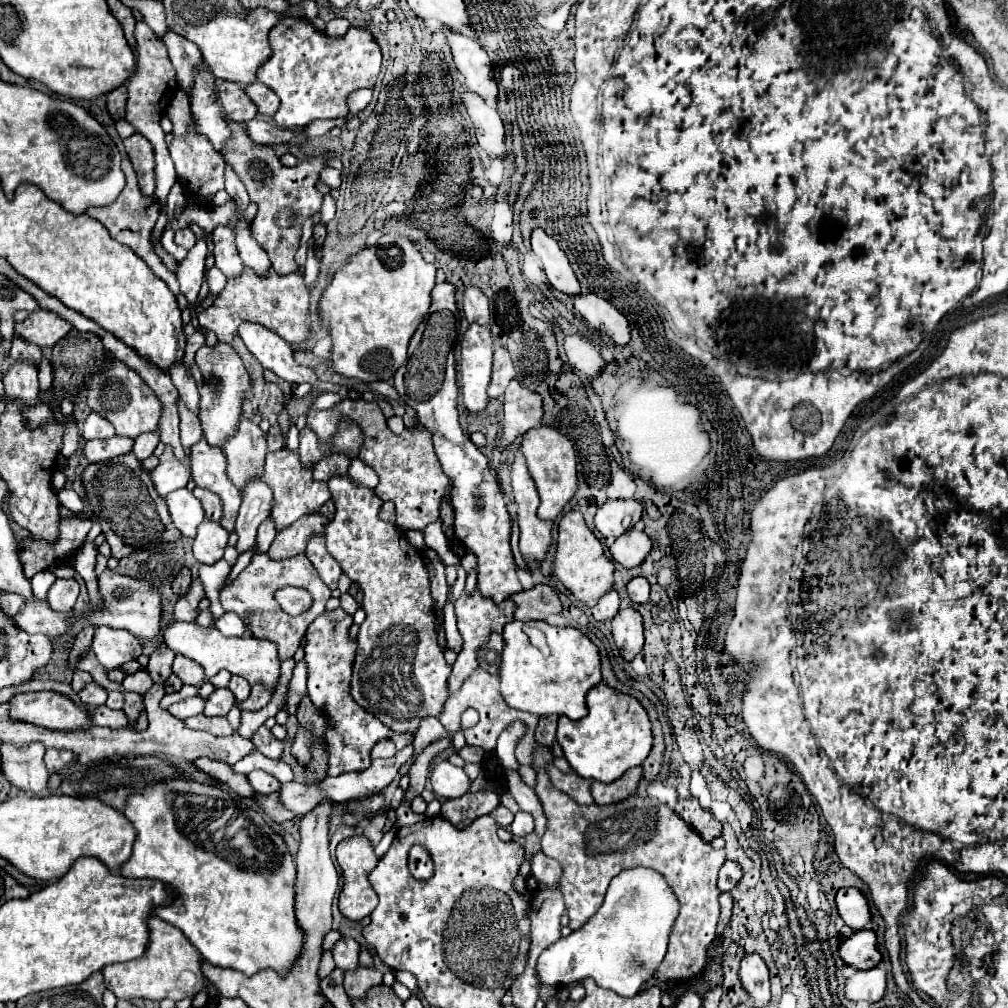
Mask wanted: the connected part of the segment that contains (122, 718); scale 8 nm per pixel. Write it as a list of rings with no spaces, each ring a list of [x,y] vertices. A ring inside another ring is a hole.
[[[98,706],[98,712],[92,712],[92,708],[88,708],[88,716],[94,726],[108,726],[116,730],[128,726],[124,710],[110,710],[108,706]]]

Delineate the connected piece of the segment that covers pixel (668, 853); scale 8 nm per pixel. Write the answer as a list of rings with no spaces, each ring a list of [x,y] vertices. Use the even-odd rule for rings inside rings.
[[[538,768],[536,774],[538,784],[534,790],[548,818],[548,830],[542,838],[542,852],[558,860],[562,866],[558,888],[566,900],[566,914],[570,918],[568,928],[578,930],[596,914],[604,902],[608,884],[616,874],[636,866],[652,868],[666,878],[680,904],[678,918],[668,936],[668,952],[654,972],[654,978],[658,982],[694,978],[704,968],[708,948],[716,938],[716,922],[720,914],[720,890],[716,880],[720,866],[726,862],[724,850],[712,848],[712,844],[704,842],[700,834],[694,832],[672,808],[654,798],[630,796],[628,800],[608,806],[580,806],[550,784],[544,768]],[[612,832],[638,832],[638,844],[634,848],[626,846],[612,850]]]

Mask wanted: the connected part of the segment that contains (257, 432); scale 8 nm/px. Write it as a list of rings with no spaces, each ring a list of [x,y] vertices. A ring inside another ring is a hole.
[[[242,416],[236,436],[232,436],[224,446],[224,454],[228,460],[226,474],[232,484],[240,488],[240,492],[244,492],[246,484],[252,478],[264,476],[266,452],[266,434],[260,430],[258,424]]]

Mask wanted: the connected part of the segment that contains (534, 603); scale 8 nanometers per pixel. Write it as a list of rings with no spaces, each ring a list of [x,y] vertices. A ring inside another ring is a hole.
[[[538,584],[530,590],[522,590],[522,592],[514,594],[512,600],[516,604],[514,618],[522,620],[522,622],[546,620],[546,616],[562,612],[562,604],[560,604],[556,592],[544,584]]]

